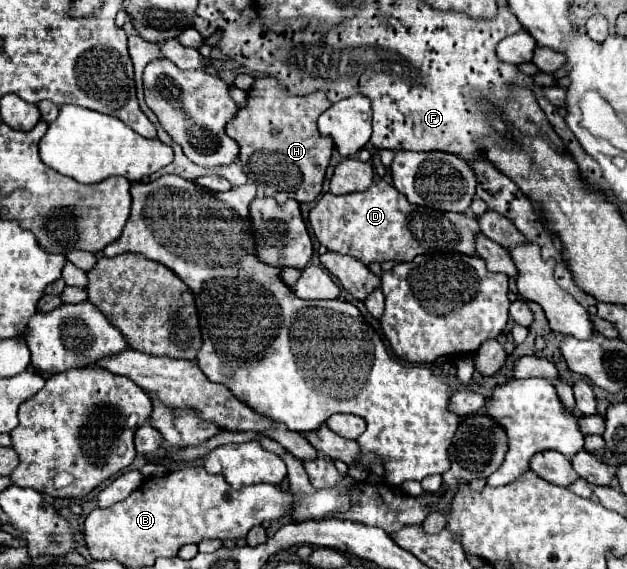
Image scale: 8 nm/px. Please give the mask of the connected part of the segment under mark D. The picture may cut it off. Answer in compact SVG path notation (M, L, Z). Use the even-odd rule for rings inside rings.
M385 180L375 182L365 192L353 192L347 196L325 194L309 212L309 222L317 240L327 250L353 256L365 264L381 264L385 260L411 262L415 256L427 254L433 248L475 254L475 234L481 232L475 216L419 208L407 202L407 198Z

